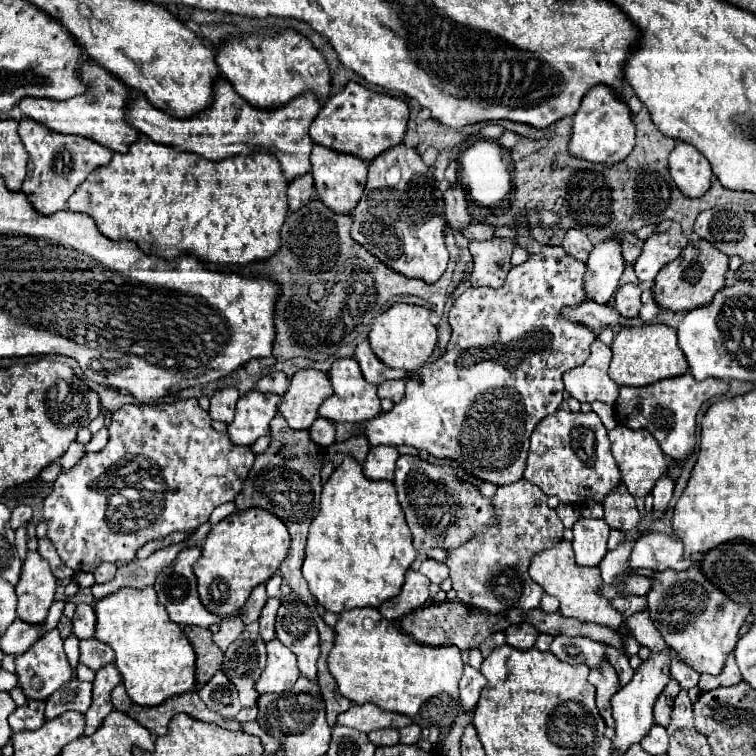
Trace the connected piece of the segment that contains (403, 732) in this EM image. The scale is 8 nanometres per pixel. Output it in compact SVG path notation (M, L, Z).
M409 724L399 730L399 736L401 736L399 740L401 744L417 744L421 738L421 728L417 724Z

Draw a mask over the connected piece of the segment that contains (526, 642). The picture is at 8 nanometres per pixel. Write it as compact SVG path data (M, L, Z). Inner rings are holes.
M529 622L515 624L515 626L509 626L509 628L505 630L507 644L513 646L513 648L519 648L519 650L529 650L529 648L533 648L537 634L539 634L539 632L537 632Z

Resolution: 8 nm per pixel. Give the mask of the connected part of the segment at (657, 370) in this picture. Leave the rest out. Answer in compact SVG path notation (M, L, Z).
M643 324L621 328L611 344L613 360L609 366L609 376L619 386L649 386L657 380L675 378L689 370L687 360L677 346L677 332L667 324Z

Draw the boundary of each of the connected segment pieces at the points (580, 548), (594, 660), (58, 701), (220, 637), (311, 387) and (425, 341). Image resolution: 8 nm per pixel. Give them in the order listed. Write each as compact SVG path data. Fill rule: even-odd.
M579 518L573 524L573 550L579 566L597 566L607 554L609 526L605 520Z
M555 636L549 648L557 658L561 658L563 662L569 662L573 666L577 664L587 664L589 668L599 666L601 660L607 658L605 646L597 640L591 640L587 636Z
M77 678L69 680L59 692L47 698L47 708L45 708L45 718L57 718L59 714L67 710L77 710L77 712L87 712L91 706L91 682L79 682Z
M239 616L229 618L229 620L225 620L225 622L219 626L219 632L213 634L213 640L215 640L215 644L217 644L221 650L227 650L227 646L241 636L243 628L245 628L245 624L241 622Z
M299 370L289 384L289 390L281 396L279 414L295 430L309 428L317 414L317 408L323 400L333 394L331 380L325 372L319 370Z
M393 304L387 312L383 312L373 322L373 328L369 332L369 342L377 358L389 368L401 368L407 372L417 372L421 366L425 366L439 338L439 330L435 324L431 324L429 316L431 312L427 308L413 304Z

